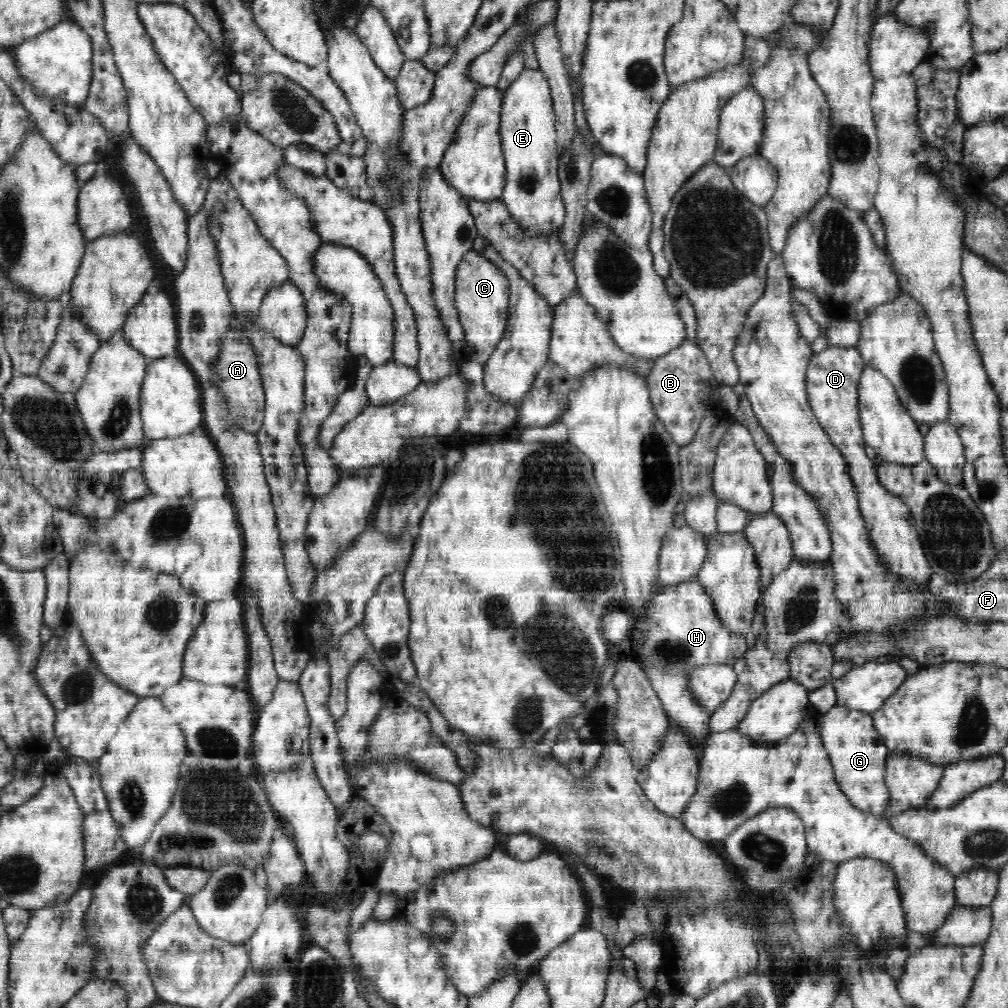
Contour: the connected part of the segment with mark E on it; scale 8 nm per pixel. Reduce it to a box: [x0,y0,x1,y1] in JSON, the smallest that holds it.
[499,68,566,236]

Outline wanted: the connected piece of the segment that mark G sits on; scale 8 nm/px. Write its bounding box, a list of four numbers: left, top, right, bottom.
[816,704,890,817]

